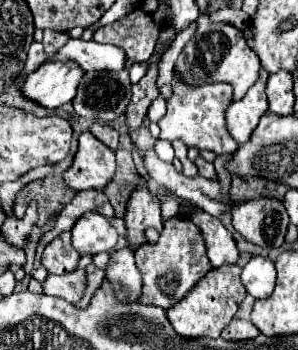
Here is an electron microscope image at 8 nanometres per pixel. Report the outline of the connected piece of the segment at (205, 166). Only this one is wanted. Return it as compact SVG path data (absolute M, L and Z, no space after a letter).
M198 156L198 158L194 160L194 164L196 164L196 168L198 168L198 174L202 174L204 178L210 178L210 180L216 178L216 170L214 170L212 162L206 162L202 156Z

